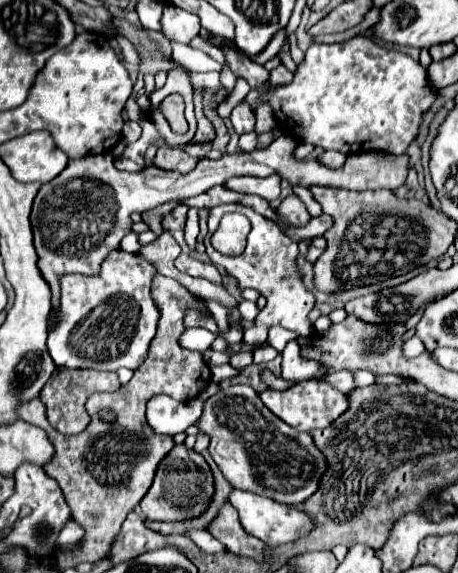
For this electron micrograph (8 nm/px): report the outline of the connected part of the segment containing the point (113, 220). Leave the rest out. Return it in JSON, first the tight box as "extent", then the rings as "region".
{"extent":[31,135,409,311],"region":[[[281,135],[269,147],[257,149],[251,153],[225,153],[217,161],[201,159],[191,173],[165,171],[159,167],[145,167],[137,173],[119,171],[113,165],[109,153],[69,161],[63,173],[51,183],[45,183],[31,211],[33,227],[33,245],[37,251],[37,267],[51,287],[51,305],[53,311],[59,309],[59,277],[63,273],[81,273],[97,275],[103,259],[115,249],[119,249],[121,239],[131,229],[131,213],[145,213],[173,199],[187,199],[215,185],[223,185],[227,179],[237,175],[255,175],[269,177],[273,173],[287,179],[291,185],[311,187],[343,187],[343,189],[397,189],[405,183],[409,173],[409,155],[393,153],[361,153],[349,155],[343,169],[327,169],[315,159],[299,161],[293,157],[295,141],[289,135]]]}

